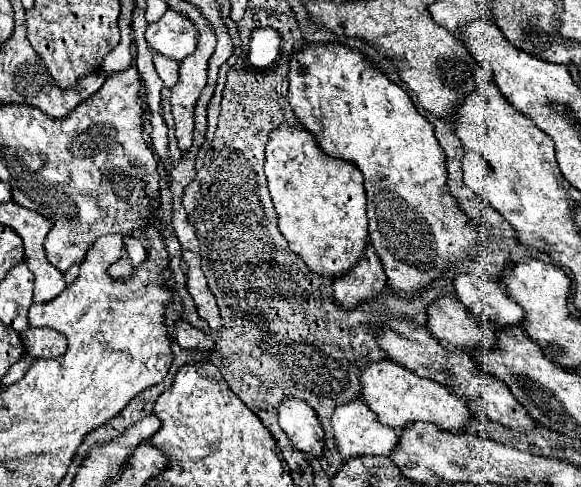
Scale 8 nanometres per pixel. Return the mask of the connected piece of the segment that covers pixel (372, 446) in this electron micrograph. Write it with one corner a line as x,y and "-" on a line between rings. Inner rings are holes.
363,401
347,403
339,409
335,409
333,415
333,431
335,431
335,441
337,449
343,457
363,457
363,455
391,455
393,449
399,443
399,431
391,429
387,425
381,425
371,413
371,409

